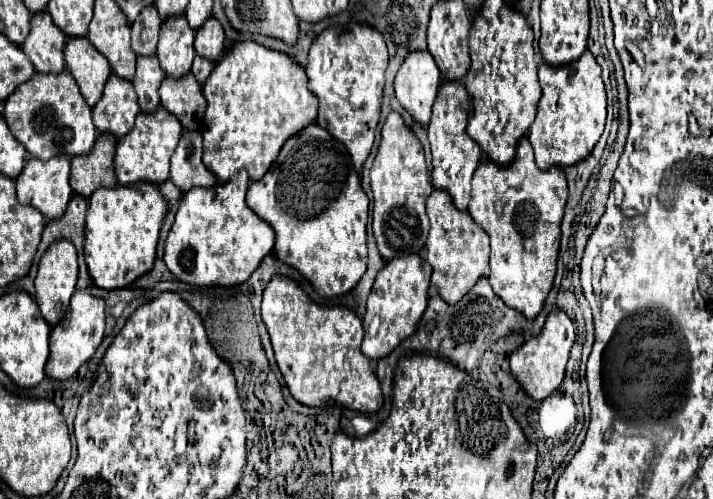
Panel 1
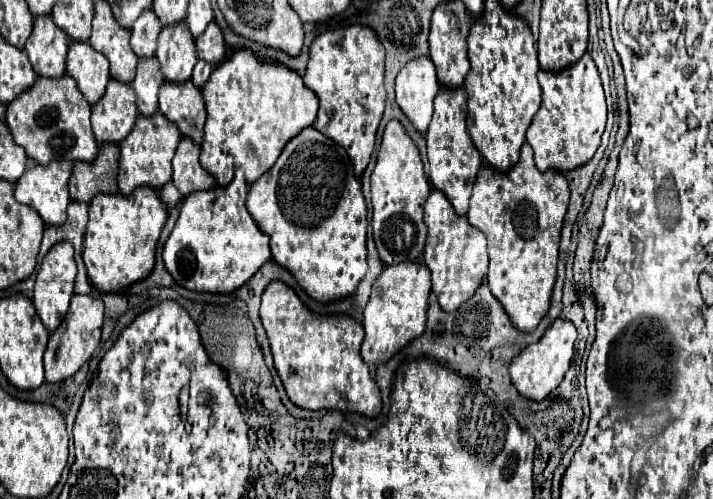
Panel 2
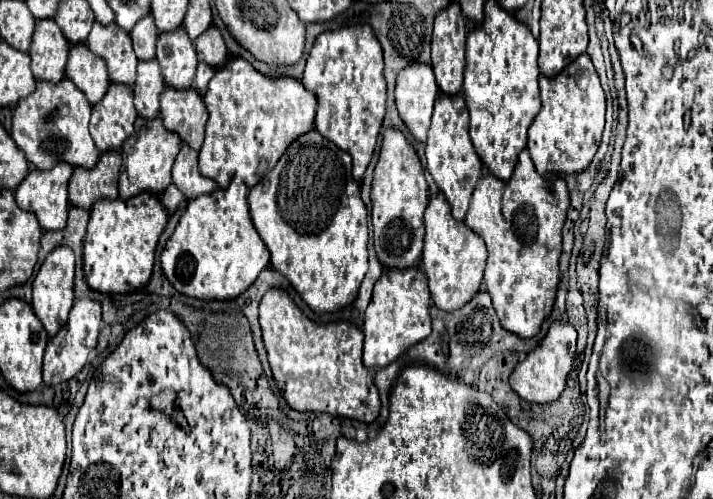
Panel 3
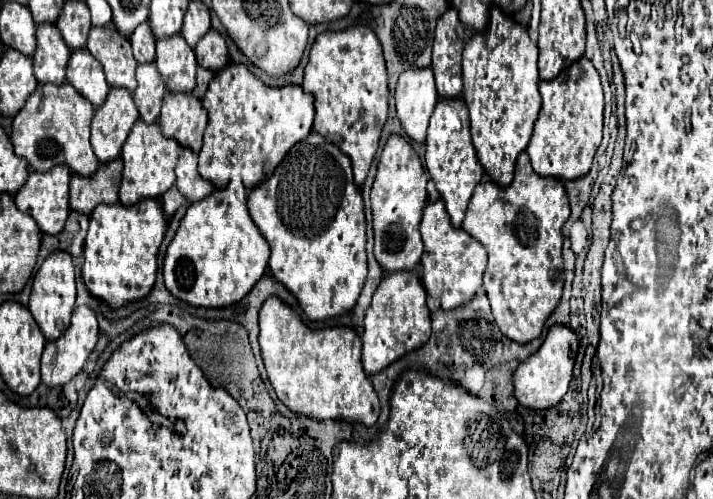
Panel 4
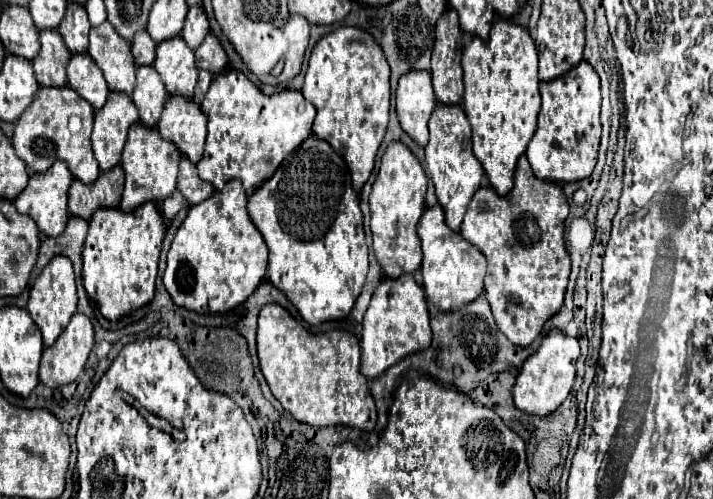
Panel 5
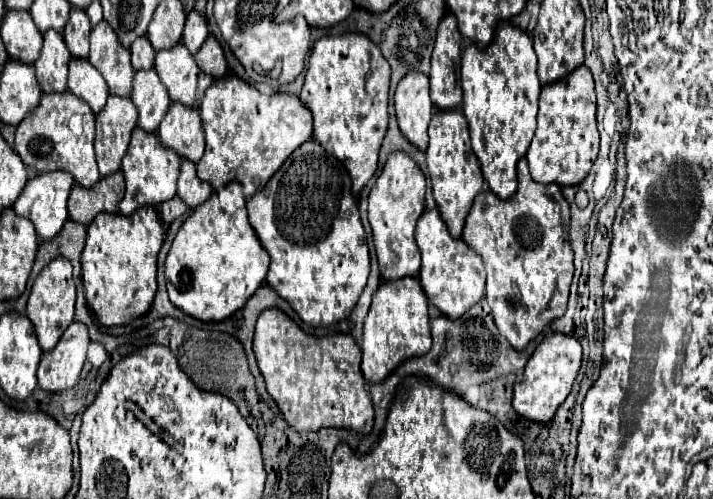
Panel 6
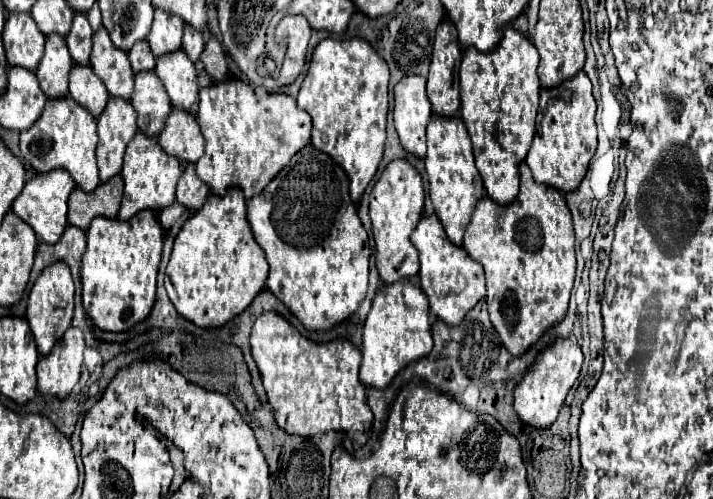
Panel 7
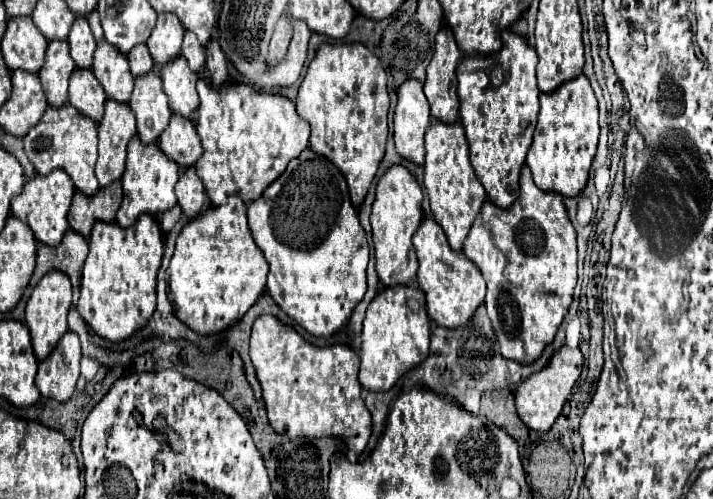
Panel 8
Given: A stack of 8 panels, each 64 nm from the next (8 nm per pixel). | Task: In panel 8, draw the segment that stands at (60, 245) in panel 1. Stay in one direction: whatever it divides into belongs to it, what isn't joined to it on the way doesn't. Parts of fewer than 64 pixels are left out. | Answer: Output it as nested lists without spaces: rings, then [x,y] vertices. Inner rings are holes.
[[[50,270],[48,274],[44,274],[42,280],[34,286],[32,296],[26,304],[26,326],[32,334],[32,346],[38,360],[46,358],[50,350],[54,350],[62,334],[66,334],[68,330],[66,316],[68,316],[70,306],[72,306],[72,284],[70,284],[68,274],[62,270]]]

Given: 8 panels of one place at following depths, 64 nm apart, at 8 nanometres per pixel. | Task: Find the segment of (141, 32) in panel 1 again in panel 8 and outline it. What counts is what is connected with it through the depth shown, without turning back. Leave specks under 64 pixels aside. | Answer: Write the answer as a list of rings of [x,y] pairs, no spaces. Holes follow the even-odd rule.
[[[146,44],[134,46],[128,52],[128,60],[130,60],[130,72],[132,72],[132,76],[142,76],[142,74],[154,70],[154,60],[152,60]]]

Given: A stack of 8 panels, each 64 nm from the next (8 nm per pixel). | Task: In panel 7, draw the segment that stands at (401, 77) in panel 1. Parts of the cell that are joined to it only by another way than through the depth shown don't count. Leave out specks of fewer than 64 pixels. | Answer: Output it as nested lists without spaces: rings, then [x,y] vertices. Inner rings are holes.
[[[416,74],[402,78],[394,88],[394,124],[402,146],[420,158],[426,154],[426,124],[430,116],[426,78]]]

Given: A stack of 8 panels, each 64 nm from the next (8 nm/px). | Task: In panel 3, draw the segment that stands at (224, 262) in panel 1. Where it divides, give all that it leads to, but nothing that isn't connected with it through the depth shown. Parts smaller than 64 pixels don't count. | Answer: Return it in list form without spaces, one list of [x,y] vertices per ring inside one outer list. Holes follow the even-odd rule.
[[[234,178],[228,188],[216,188],[210,194],[188,200],[160,258],[166,278],[178,292],[204,300],[236,298],[270,264],[268,248],[248,214],[246,196],[248,186]]]

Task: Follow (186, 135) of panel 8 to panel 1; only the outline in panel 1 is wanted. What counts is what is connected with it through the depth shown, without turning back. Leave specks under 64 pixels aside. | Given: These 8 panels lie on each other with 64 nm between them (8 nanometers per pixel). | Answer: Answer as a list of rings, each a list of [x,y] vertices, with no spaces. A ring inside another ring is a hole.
[[[188,72],[182,78],[166,76],[160,86],[160,106],[174,114],[184,128],[198,128],[204,110],[206,98],[202,94],[202,86],[196,82],[194,74]]]

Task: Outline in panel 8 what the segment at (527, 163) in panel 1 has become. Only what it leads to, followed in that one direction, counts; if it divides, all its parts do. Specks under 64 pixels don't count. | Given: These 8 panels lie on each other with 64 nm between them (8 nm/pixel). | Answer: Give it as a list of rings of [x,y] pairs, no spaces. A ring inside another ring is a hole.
[[[522,166],[518,200],[510,208],[498,208],[486,200],[464,240],[462,252],[480,268],[488,284],[484,302],[504,358],[518,362],[536,360],[542,348],[552,342],[558,326],[562,324],[576,286],[576,232],[568,218],[562,196],[540,190],[532,182],[530,168]]]

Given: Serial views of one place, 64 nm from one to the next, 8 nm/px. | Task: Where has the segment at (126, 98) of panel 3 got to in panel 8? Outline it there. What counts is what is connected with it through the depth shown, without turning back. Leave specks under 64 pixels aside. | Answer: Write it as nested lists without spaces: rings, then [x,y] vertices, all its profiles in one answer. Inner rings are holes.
[[[108,100],[106,112],[98,122],[98,162],[96,178],[108,186],[124,172],[126,144],[136,134],[136,118],[128,104]]]

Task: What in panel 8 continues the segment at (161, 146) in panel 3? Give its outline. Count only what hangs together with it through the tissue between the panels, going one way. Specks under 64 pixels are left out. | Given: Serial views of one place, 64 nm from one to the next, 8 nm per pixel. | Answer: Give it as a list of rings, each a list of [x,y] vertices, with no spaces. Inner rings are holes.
[[[134,136],[128,142],[128,158],[126,158],[126,170],[122,176],[122,186],[124,186],[124,202],[118,210],[116,222],[120,226],[130,226],[130,222],[136,222],[140,214],[160,214],[162,210],[168,210],[170,206],[176,204],[174,196],[174,186],[180,176],[180,166],[170,160],[156,142],[152,144],[142,144],[138,136]]]

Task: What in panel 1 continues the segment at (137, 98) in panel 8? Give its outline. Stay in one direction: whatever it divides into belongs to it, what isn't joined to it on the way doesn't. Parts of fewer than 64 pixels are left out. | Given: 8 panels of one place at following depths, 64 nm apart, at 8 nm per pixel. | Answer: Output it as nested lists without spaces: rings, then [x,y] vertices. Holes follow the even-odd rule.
[[[138,56],[136,76],[134,76],[132,84],[136,88],[138,104],[140,104],[142,112],[154,112],[160,106],[158,88],[160,88],[160,82],[164,76],[166,74],[156,56]]]

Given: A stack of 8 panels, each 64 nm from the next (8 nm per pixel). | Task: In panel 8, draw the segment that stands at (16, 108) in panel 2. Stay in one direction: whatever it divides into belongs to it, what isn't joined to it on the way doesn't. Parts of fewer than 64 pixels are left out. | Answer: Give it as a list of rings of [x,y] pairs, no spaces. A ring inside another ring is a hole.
[[[72,104],[66,106],[48,106],[40,122],[28,130],[24,136],[24,152],[34,164],[38,174],[48,174],[56,168],[66,170],[68,176],[74,180],[74,186],[78,192],[92,196],[100,184],[94,174],[96,164],[96,122],[90,120],[86,114],[76,110]]]

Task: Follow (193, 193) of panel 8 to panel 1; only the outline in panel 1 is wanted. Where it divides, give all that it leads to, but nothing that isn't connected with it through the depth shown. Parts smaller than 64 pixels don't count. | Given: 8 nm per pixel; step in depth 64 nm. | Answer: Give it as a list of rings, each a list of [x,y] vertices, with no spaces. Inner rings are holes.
[[[200,130],[182,132],[176,152],[170,160],[170,180],[182,192],[194,186],[210,188],[218,182],[218,178],[202,162],[202,132]]]

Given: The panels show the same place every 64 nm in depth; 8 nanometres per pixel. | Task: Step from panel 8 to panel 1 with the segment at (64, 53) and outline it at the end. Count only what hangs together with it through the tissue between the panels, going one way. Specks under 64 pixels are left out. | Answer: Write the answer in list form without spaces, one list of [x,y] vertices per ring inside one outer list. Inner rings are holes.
[[[42,12],[32,16],[30,34],[22,44],[22,52],[30,58],[36,72],[58,74],[64,70],[64,44],[66,34],[54,26],[48,12]]]

